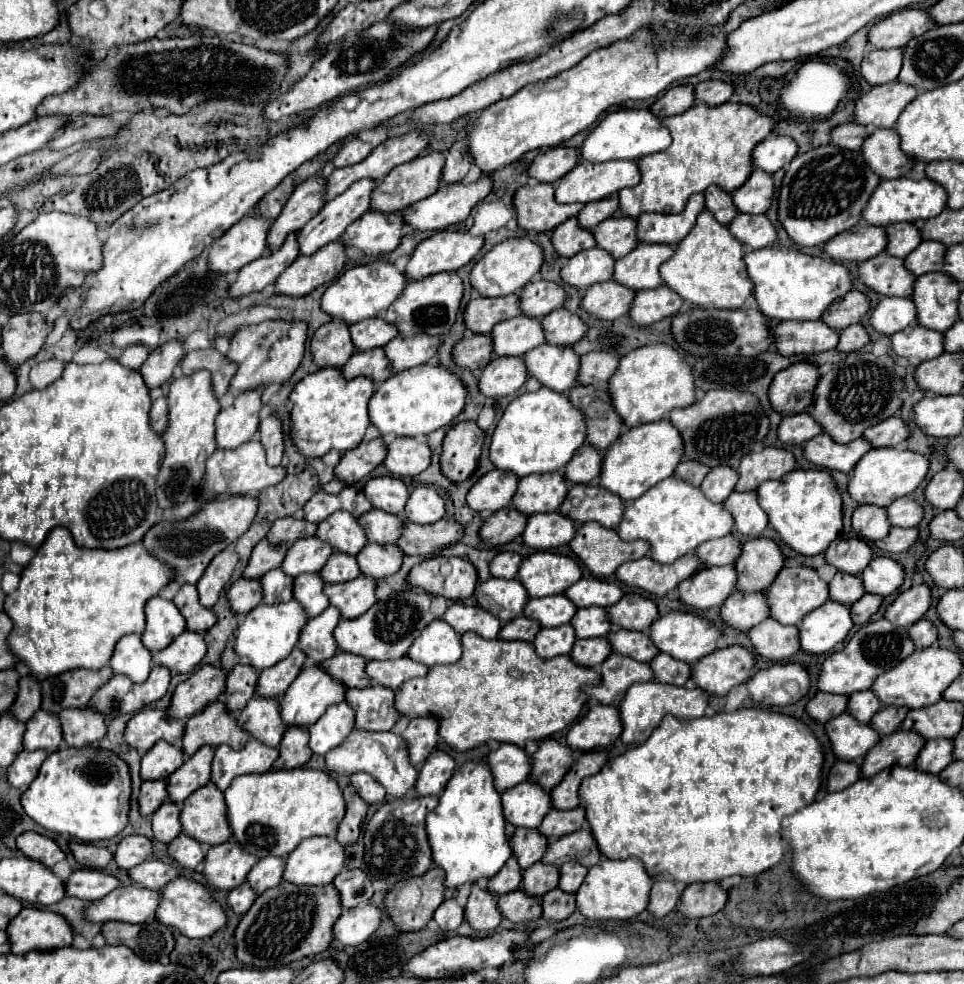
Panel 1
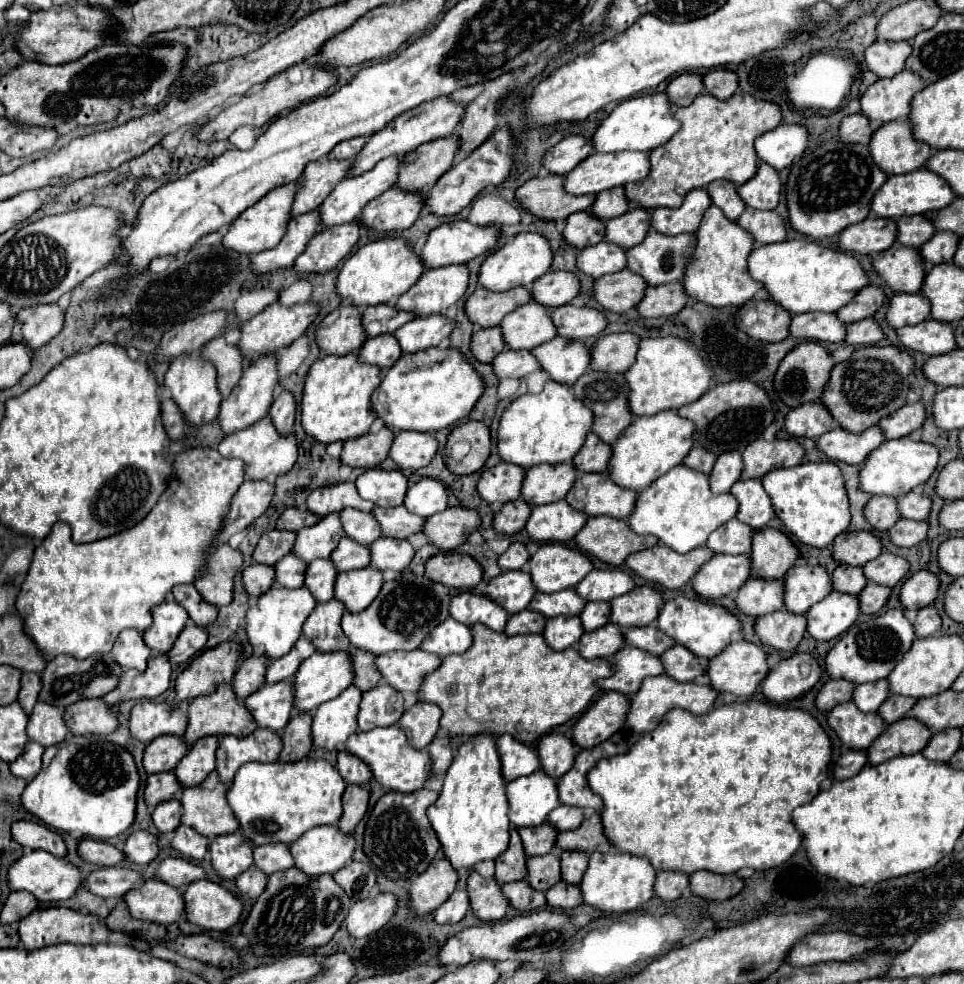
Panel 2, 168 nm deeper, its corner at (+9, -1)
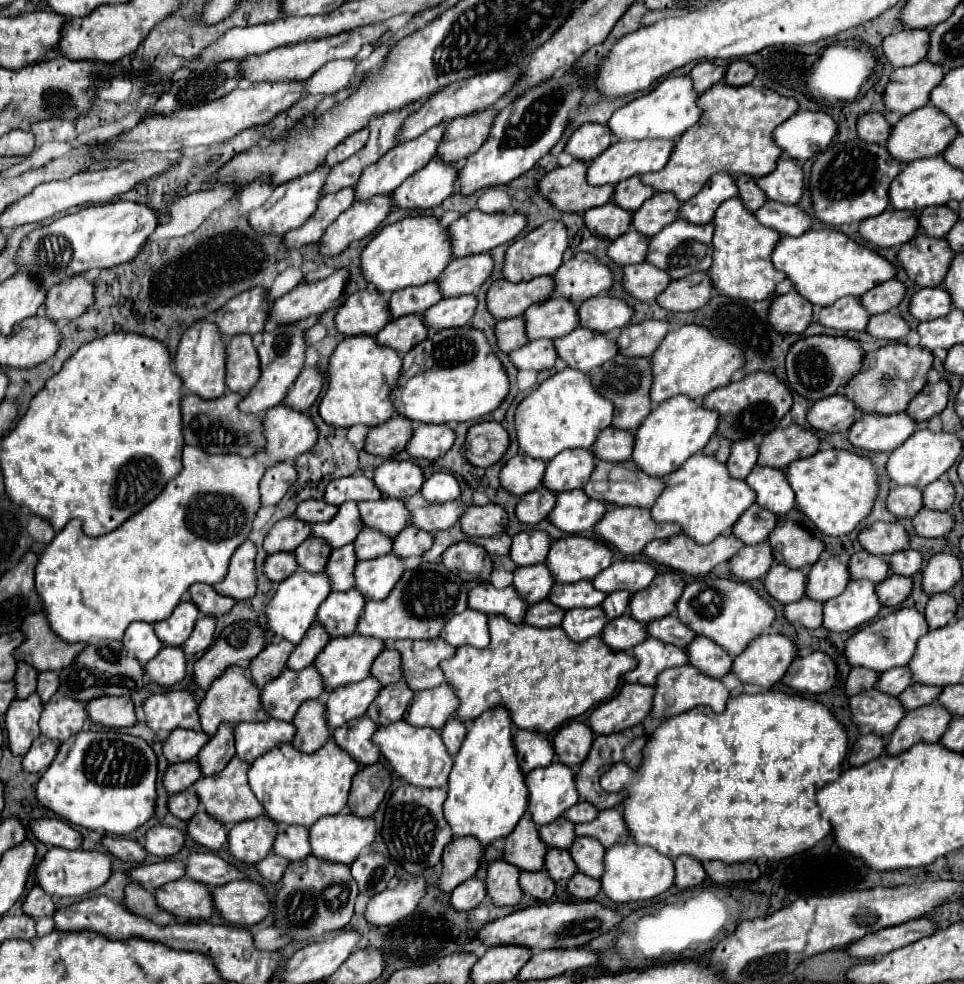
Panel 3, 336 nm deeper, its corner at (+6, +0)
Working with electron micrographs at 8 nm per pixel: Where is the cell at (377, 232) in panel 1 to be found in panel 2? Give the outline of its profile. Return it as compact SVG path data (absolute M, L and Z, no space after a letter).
M393 186L379 198L371 200L363 208L359 220L379 234L399 234L401 230L413 226L423 206L423 192L409 192Z

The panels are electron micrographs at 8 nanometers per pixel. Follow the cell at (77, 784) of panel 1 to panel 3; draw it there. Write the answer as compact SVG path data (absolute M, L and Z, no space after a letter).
M80 731L60 745L56 759L50 763L36 785L36 799L40 805L54 811L70 825L86 827L106 835L128 835L124 831L142 827L154 815L156 755L140 737L132 737L120 731Z

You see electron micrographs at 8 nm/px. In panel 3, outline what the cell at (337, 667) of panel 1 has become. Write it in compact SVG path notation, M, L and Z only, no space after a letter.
M384 649L372 663L370 675L378 679L382 685L390 685L402 679L400 675L400 655L396 655L396 649Z

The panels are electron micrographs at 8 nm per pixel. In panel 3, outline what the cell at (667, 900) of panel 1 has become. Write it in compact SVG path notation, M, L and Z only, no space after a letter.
M682 855L680 859L674 861L674 869L676 869L676 877L674 877L674 885L678 889L688 889L688 887L696 887L702 883L702 879L706 877L702 863L696 863L696 859L688 859L688 855Z

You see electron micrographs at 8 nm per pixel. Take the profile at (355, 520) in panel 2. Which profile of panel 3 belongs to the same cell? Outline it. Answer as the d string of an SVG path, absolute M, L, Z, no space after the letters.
M378 499L378 501L364 501L358 505L360 519L366 527L374 527L376 531L384 533L386 537L396 537L408 525L408 511L404 501L396 499Z

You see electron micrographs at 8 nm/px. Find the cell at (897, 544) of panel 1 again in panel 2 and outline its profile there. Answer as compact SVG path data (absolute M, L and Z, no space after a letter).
M901 518L889 530L889 538L897 546L911 548L911 546L915 546L915 544L919 544L919 542L923 542L927 538L927 530L929 530L929 522L917 522L917 520Z

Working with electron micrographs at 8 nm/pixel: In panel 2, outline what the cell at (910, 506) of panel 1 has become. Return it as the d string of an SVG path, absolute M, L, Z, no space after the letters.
M913 490L905 496L899 498L899 512L901 518L909 518L909 520L927 520L929 512L931 512L931 498L925 492Z

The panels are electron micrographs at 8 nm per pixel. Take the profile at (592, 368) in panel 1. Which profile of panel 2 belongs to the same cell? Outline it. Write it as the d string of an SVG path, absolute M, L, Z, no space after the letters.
M631 332L601 336L597 346L593 348L591 370L601 370L601 372L629 370L635 356L637 356L639 340L641 338L637 334L631 334Z

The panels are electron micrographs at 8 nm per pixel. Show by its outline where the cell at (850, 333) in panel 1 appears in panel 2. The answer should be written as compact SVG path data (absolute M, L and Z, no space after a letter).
M865 318L861 322L853 322L847 326L847 338L849 344L877 344L883 340L885 334L881 326L875 322L875 318Z

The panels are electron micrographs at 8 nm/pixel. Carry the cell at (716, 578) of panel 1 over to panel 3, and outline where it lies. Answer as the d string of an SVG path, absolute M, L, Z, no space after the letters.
M768 541L752 545L752 547L742 547L730 561L730 573L738 581L754 581L762 579L766 571L772 567L772 549L768 547Z

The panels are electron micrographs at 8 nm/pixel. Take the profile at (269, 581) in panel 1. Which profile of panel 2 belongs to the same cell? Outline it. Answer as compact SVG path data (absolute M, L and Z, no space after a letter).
M293 552L287 554L275 564L275 584L287 586L287 588L301 588L305 582L305 568L307 568L307 562L303 562Z

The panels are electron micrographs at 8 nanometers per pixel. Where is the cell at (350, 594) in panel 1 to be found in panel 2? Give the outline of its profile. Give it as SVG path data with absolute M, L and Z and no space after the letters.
M367 566L353 572L341 572L335 582L335 598L345 604L349 612L365 610L383 586L383 572Z

